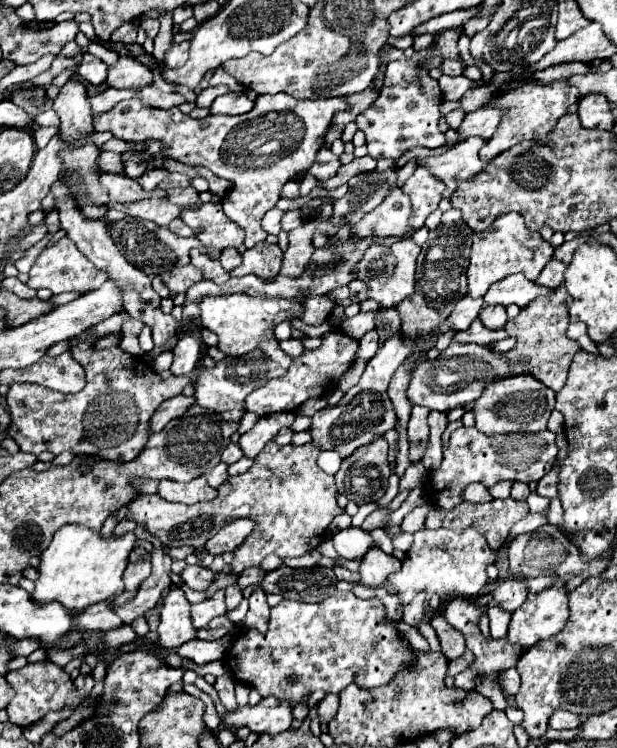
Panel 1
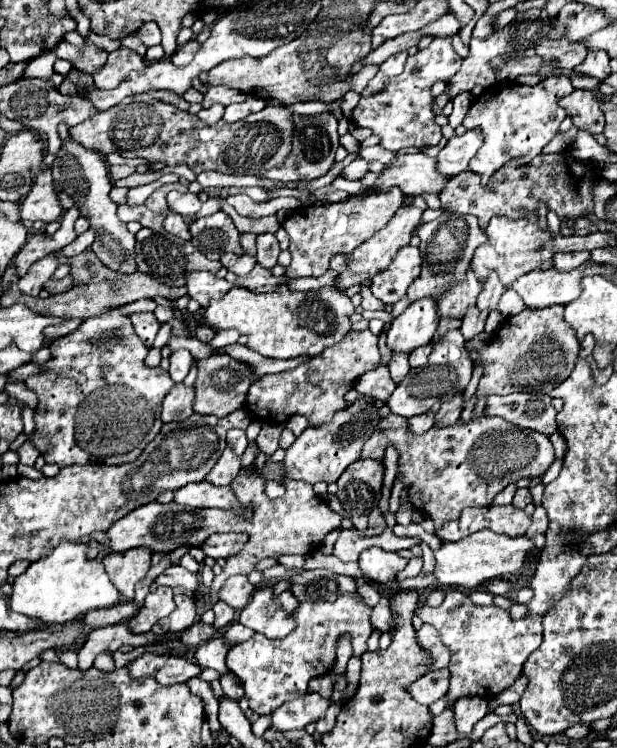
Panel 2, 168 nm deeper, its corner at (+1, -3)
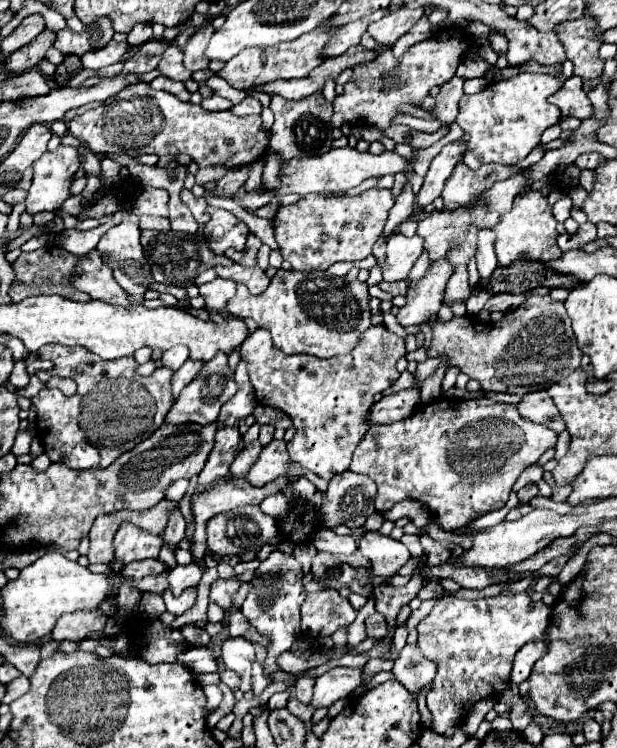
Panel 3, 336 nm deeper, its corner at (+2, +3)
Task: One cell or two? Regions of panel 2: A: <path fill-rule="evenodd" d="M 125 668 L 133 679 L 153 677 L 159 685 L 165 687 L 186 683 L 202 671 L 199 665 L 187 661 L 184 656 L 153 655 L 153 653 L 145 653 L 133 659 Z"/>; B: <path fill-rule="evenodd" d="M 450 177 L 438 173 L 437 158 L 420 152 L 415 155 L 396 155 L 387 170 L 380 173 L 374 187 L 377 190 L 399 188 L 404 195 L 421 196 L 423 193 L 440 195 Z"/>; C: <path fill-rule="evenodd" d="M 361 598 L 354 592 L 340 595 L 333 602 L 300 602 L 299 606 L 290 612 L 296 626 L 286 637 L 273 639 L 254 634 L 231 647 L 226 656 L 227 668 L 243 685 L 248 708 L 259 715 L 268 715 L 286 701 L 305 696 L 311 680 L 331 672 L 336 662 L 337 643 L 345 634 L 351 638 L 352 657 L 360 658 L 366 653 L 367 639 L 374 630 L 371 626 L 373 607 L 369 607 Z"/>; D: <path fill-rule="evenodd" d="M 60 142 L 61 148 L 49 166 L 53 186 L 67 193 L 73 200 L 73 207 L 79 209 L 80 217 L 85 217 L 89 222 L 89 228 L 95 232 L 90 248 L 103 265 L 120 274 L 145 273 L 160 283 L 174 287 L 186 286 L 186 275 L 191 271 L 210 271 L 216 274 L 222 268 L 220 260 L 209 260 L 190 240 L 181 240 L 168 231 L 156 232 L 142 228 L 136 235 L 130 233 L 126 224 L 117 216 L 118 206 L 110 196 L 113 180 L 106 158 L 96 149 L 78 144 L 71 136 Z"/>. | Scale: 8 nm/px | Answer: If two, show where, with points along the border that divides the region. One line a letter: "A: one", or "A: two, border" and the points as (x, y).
A: one
B: one
C: one
D: two, border (135, 235), (133, 251), (137, 271)

